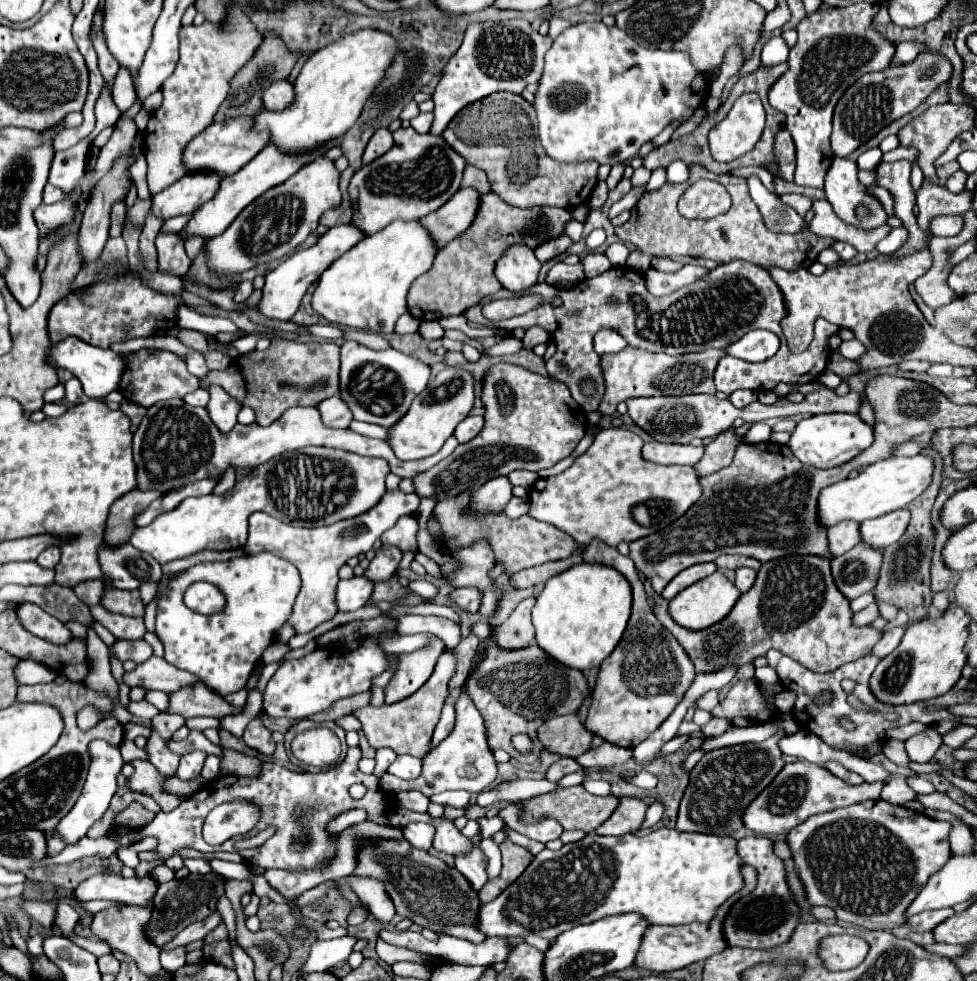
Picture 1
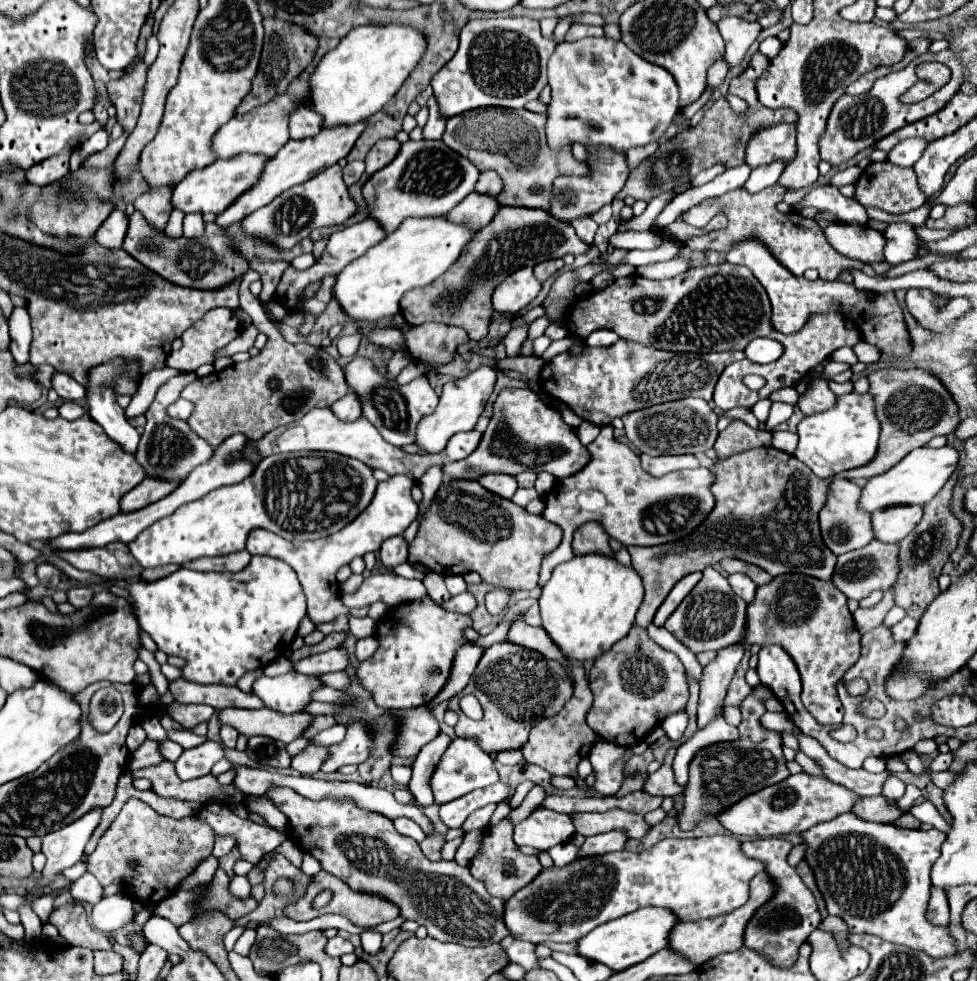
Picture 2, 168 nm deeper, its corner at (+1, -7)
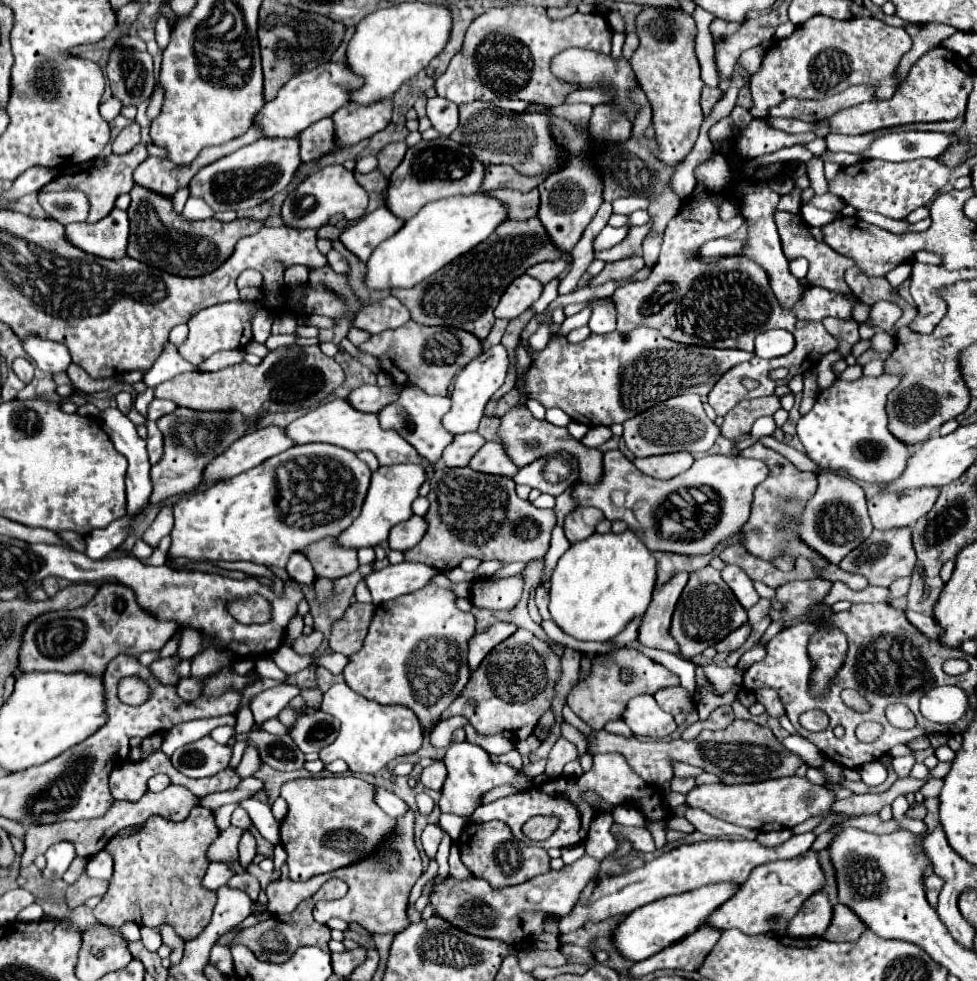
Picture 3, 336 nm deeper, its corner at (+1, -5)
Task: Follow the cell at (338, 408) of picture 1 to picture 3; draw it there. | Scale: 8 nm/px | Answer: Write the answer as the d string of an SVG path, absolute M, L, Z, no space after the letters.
M362 385L348 395L348 403L356 411L362 411L362 413L378 413L378 409L382 409L382 405L388 405L390 401L394 401L394 397L398 397L398 391L392 385L390 387Z

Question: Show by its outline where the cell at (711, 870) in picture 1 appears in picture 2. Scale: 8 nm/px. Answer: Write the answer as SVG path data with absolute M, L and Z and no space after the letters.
M714 835L700 839L664 839L644 853L616 851L602 857L576 859L566 867L544 869L530 885L520 889L506 901L504 923L516 939L538 945L548 941L558 943L578 941L584 935L588 935L594 927L650 905L666 907L674 911L682 921L696 921L724 915L728 911L742 907L748 901L750 879L756 873L764 871L764 863L742 855L740 845L742 843L730 835Z

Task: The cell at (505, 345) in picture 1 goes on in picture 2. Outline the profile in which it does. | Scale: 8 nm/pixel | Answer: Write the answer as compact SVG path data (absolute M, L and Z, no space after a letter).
M544 315L544 317L536 319L534 323L530 323L530 337L528 337L528 339L536 339L536 337L544 335L544 331L546 331L546 327L548 327L550 323L552 323L552 319L550 319L548 315Z

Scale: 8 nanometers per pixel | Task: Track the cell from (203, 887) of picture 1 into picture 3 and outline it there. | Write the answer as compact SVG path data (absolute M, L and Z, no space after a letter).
M242 873L242 875L234 875L230 881L228 881L228 887L230 889L240 889L244 891L252 901L258 899L258 893L260 893L260 883L256 877L252 877L250 873Z

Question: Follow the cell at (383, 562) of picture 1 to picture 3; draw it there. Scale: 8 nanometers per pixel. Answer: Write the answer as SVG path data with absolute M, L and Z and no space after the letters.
M412 515L408 521L398 523L396 527L390 529L388 547L404 553L404 551L412 549L412 547L422 539L424 531L426 531L426 521L424 521L424 517Z

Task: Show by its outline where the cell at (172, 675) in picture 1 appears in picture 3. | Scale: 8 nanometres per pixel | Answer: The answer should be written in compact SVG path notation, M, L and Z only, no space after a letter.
M280 683L276 687L272 687L272 689L264 689L258 695L254 695L250 699L250 709L254 713L256 723L278 717L278 713L288 705L288 701L294 699L298 693L300 693L300 689L296 685Z

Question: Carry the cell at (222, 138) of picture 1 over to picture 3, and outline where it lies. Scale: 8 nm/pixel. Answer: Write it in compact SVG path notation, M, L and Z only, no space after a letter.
M324 63L318 65L318 69L294 75L286 85L280 87L276 97L268 101L254 117L254 125L262 129L262 137L266 139L288 139L288 137L298 137L306 125L312 125L314 121L322 117L330 117L336 113L346 101L348 89L360 87L362 79L358 79L346 65L340 63Z

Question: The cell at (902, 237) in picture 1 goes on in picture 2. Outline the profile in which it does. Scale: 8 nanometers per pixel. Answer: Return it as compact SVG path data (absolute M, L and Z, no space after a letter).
M890 223L884 231L884 237L888 239L884 255L890 265L898 265L916 257L918 237L910 223Z

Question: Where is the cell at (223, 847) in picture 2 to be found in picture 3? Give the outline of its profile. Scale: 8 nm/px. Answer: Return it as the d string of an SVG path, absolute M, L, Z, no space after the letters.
M232 803L232 805L224 805L224 807L218 807L214 811L214 817L216 817L216 827L218 831L224 831L230 827L230 815L232 811L238 807L238 803Z

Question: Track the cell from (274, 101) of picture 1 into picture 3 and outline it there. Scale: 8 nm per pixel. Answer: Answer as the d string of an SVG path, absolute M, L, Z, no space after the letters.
M324 117L320 121L316 121L314 125L306 127L300 135L298 135L298 143L300 143L300 159L304 163L316 161L320 159L324 153L328 153L334 143L334 135L332 135L332 119Z

